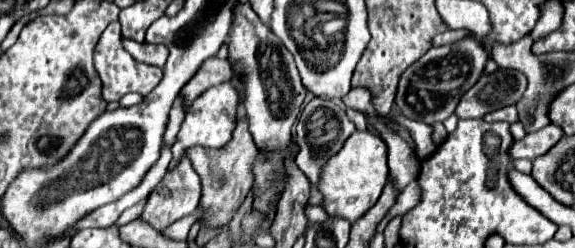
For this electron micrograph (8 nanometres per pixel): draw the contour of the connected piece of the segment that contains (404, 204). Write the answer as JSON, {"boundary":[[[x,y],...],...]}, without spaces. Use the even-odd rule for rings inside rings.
{"boundary":[[[413,180],[413,182],[399,194],[397,206],[393,206],[393,210],[389,210],[389,214],[381,220],[381,224],[377,226],[377,232],[383,232],[385,226],[389,224],[389,220],[391,220],[393,216],[403,216],[405,212],[413,210],[419,202],[421,202],[421,186],[419,186],[417,180]]]}

